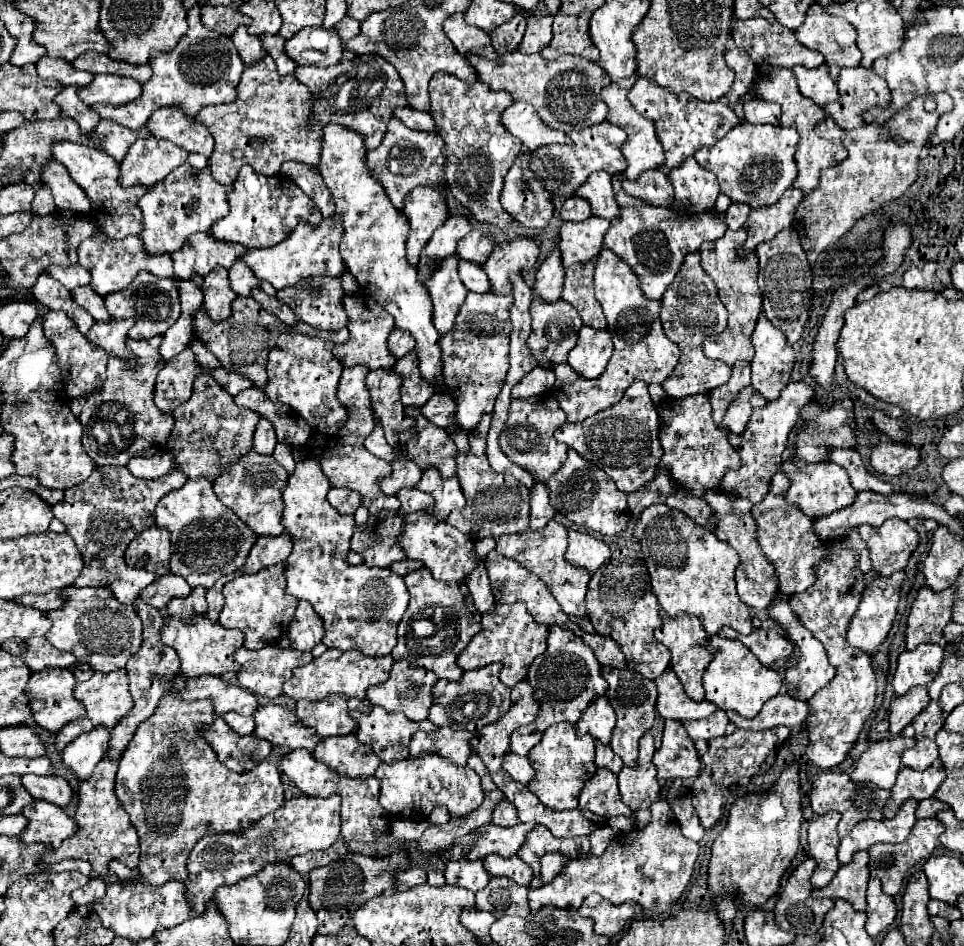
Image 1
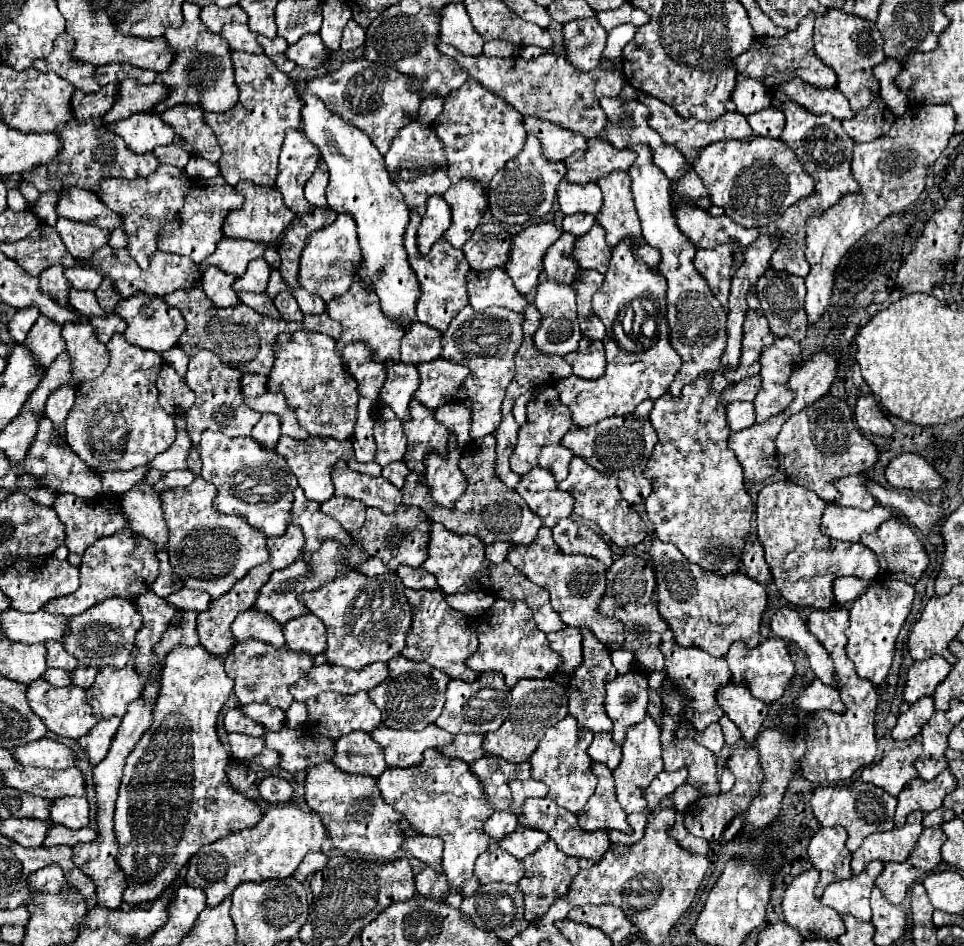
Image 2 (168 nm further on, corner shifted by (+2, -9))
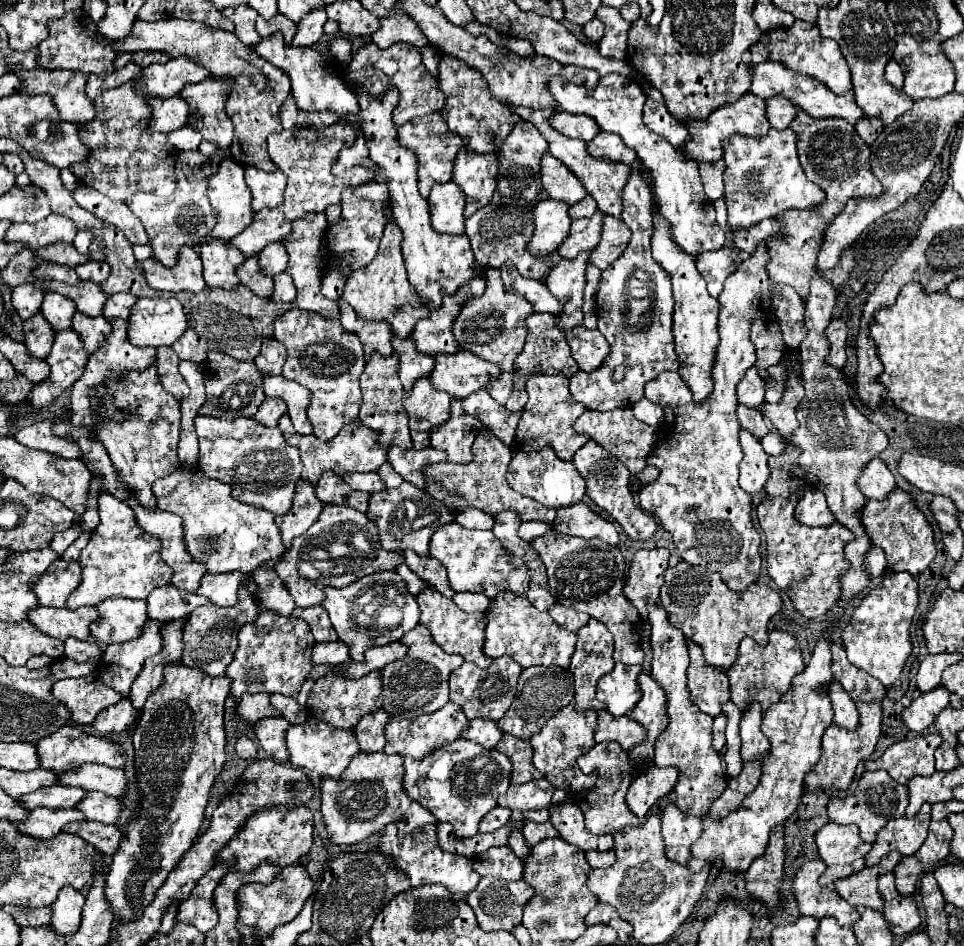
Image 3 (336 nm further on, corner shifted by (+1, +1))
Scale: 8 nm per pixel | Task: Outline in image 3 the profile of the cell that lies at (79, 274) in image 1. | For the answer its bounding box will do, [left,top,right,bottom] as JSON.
[75,259,109,283]

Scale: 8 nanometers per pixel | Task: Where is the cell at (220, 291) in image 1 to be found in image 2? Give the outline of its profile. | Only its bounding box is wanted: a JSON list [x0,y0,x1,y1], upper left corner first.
[200,267,238,307]

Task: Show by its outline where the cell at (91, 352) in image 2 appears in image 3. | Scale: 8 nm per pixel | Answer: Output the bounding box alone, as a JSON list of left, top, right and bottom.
[73,313,111,355]

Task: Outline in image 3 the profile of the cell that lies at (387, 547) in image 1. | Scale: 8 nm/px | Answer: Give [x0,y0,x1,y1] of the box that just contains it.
[367,481,455,557]

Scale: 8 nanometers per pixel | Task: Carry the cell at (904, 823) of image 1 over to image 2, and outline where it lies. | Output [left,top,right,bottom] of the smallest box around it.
[852,811,924,873]

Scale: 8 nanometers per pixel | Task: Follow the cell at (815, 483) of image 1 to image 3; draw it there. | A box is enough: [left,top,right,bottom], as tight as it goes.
[857,457,895,501]

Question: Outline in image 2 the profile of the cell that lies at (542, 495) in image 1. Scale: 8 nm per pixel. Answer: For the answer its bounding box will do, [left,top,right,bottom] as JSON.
[514,467,572,527]

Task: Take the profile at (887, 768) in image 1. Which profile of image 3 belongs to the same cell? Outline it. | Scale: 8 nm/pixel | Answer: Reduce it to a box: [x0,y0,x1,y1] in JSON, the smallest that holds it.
[867,735,941,783]

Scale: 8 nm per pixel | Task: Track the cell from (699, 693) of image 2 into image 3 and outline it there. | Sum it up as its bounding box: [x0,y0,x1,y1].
[687,641,731,717]

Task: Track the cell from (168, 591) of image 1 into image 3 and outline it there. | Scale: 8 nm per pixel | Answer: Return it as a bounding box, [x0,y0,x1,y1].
[197,573,245,607]

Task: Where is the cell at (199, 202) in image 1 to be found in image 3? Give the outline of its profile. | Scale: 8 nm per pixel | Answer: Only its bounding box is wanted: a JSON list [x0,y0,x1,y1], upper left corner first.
[199,157,253,245]

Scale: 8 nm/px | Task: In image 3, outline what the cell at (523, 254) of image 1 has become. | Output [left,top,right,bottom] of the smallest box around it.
[527,199,571,257]

